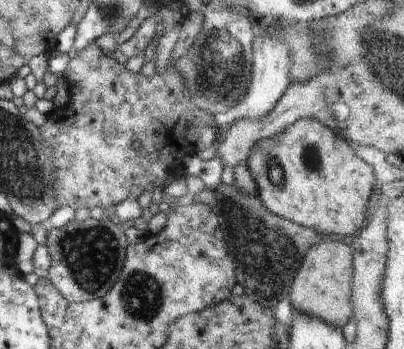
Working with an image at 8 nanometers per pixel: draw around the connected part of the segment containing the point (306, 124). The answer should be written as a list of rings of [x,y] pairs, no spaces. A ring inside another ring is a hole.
[[[301,118],[284,130],[281,135],[262,139],[256,143],[247,158],[247,165],[257,186],[257,196],[275,215],[315,230],[319,235],[342,234],[353,236],[365,227],[371,207],[368,201],[378,192],[375,172],[354,150],[346,139],[320,121]]]

